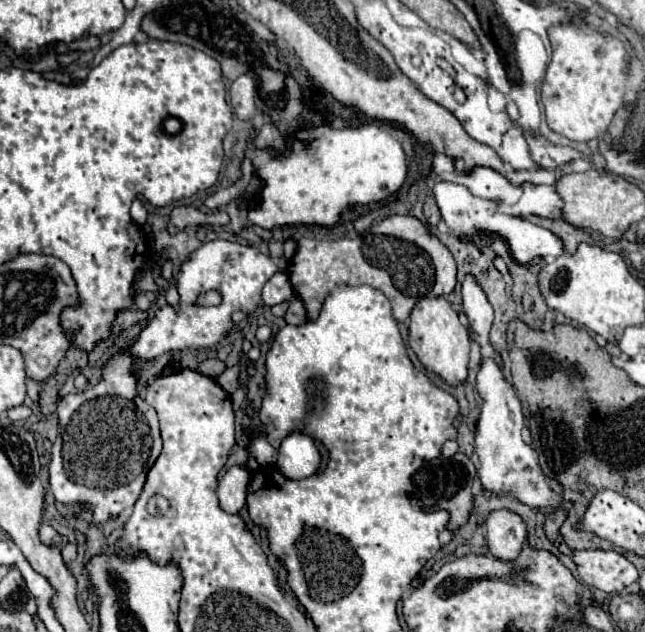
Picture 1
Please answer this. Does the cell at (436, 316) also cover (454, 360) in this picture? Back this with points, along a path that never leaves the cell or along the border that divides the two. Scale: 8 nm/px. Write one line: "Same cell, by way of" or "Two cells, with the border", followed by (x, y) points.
Same cell, by way of (445, 341)

